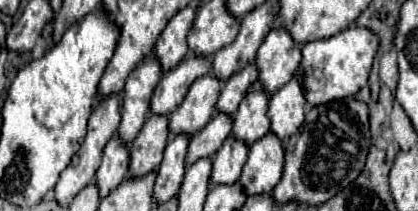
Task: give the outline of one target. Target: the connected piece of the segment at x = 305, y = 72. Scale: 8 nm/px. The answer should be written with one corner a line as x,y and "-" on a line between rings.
349,27
329,39
319,39
303,45
303,59
297,69
297,79
305,89
307,105
327,105
329,101
341,97
353,97
369,79
377,45
377,35
363,27

